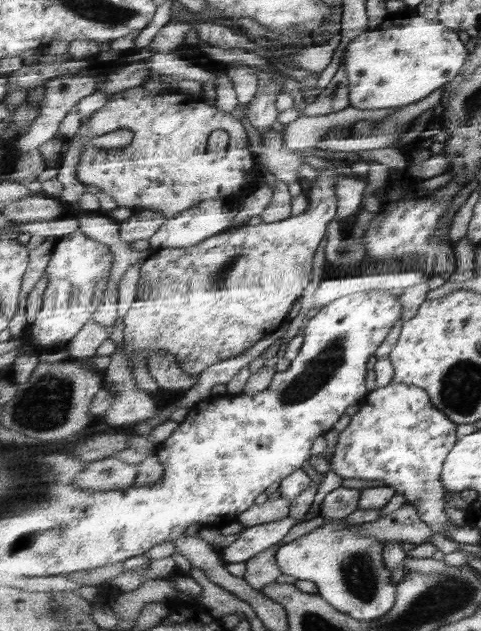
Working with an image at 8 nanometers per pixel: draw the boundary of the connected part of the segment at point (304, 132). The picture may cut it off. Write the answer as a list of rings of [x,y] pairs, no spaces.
[[[348,106],[343,111],[321,117],[301,117],[284,131],[283,147],[288,150],[317,148],[332,129],[345,129],[359,121],[366,121],[364,111]]]

